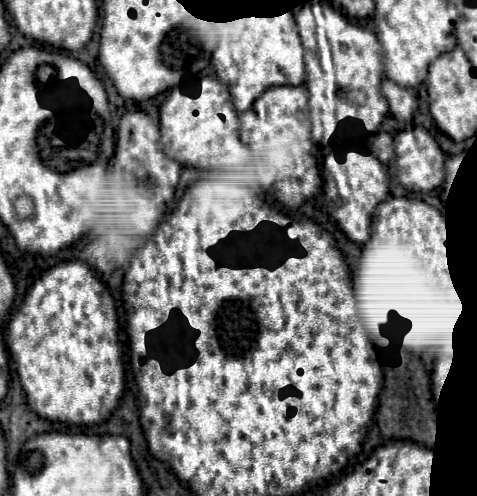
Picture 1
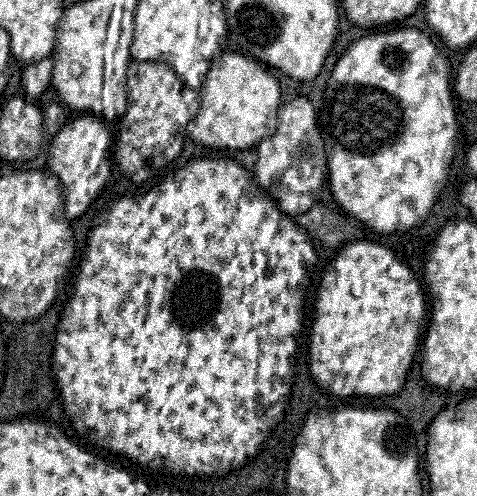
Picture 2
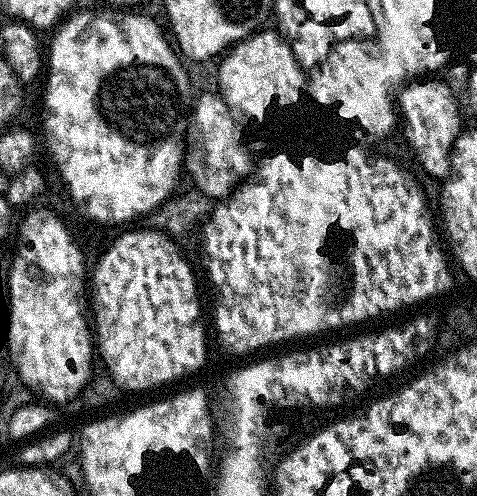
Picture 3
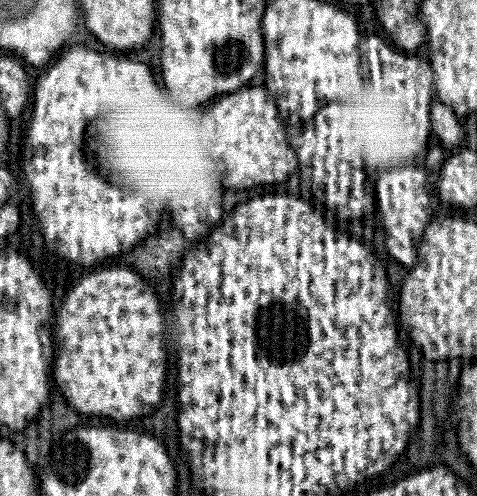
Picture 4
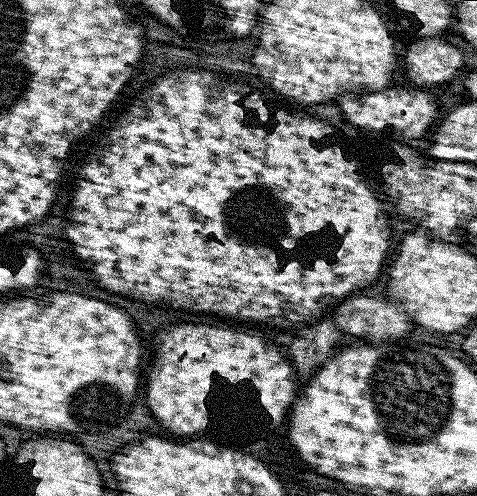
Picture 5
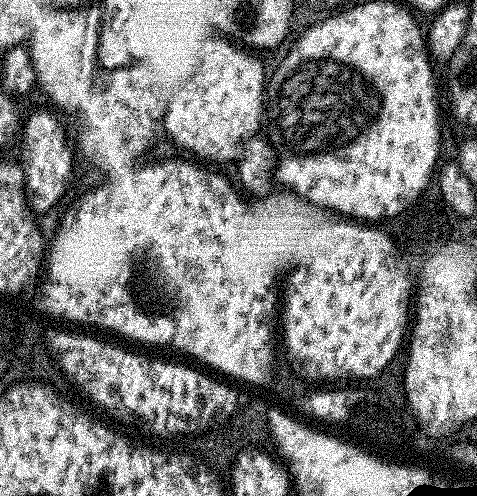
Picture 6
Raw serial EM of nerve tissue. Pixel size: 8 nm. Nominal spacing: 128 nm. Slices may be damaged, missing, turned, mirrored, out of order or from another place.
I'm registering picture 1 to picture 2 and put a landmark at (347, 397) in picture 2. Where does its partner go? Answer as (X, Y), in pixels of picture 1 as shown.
(86, 419)

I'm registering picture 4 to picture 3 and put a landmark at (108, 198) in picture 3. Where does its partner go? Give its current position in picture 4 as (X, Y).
(80, 235)

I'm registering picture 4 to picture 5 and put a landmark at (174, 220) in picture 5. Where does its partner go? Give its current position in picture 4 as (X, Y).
(267, 411)

